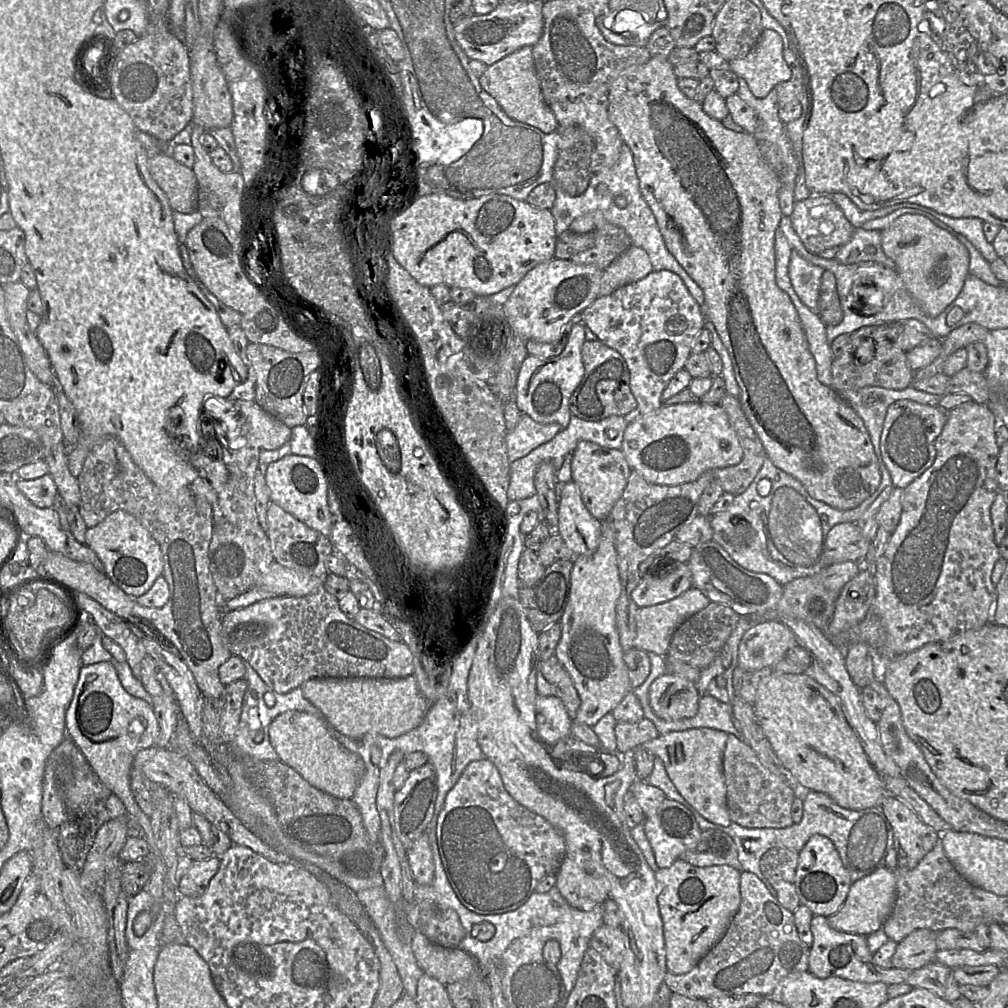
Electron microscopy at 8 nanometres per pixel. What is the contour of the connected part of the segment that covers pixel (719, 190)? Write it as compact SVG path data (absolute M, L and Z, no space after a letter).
M652 56L647 63L632 66L619 74L609 88L608 115L610 121L617 127L624 145L632 152L641 194L655 216L667 249L703 291L704 304L701 307L703 315L713 324L728 352L739 387L738 398L741 407L761 440L767 458L777 468L799 480L812 498L840 510L850 510L859 506L876 493L881 483L879 459L860 416L834 388L823 385L817 379L815 359L809 350L797 310L789 295L776 284L775 232L783 217L778 196L780 182L779 174L763 158L760 142L752 134L726 128L721 121L710 117L699 102L687 97L678 87L674 65L663 56Z

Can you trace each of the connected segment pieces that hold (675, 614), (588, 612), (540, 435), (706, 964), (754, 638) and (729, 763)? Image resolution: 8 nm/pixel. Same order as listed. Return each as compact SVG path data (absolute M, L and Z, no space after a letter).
M692 586L670 601L638 608L635 617L636 636L634 639L634 648L665 657L676 629L689 617L698 613L710 603L711 601L700 590Z
M608 517L601 521L597 549L590 555L579 555L573 561L569 597L559 621L561 637L554 653L571 676L581 700L573 722L590 727L611 713L627 693L632 691L616 622L616 603L620 593L614 532Z
M522 414L518 424L506 435L508 459L514 462L552 440L563 427L557 423L541 424Z
M742 872L741 903L721 940L688 973L667 973L664 983L673 994L709 999L722 996L769 996L786 978L808 972L809 948L799 937L794 915L783 907L757 875Z
M764 621L749 628L742 636L738 651L738 666L756 671L772 668L786 657L787 651L797 646L792 630L780 621Z
M728 735L723 774L727 809L733 823L747 828L785 828L793 824L791 807L795 791L763 765L753 748L739 735Z

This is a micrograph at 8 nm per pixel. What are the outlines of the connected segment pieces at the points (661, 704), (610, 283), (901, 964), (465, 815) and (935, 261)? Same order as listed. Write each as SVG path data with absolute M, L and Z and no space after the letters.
M673 674L656 678L648 695L653 712L667 721L693 717L701 698L694 682Z
M630 246L603 272L598 296L607 296L616 289L639 281L653 272L645 250Z
M919 929L898 943L892 957L892 968L915 970L934 962L939 951L936 944L938 932Z
M485 757L471 762L462 772L458 781L447 793L443 809L435 816L428 827L428 837L432 835L431 849L436 871L436 861L442 862L448 881L460 903L468 910L481 915L503 914L521 906L535 892L537 884L546 876L556 874L567 855L567 846L561 833L545 818L530 811L514 800L505 790L496 766Z
M903 214L896 218L881 233L881 246L895 266L903 286L912 298L930 317L942 314L958 297L969 274L969 252L967 248L953 235L935 225L929 219L929 214Z

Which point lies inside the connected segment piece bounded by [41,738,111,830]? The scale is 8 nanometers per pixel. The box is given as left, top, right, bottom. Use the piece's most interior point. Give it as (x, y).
(68, 780)

